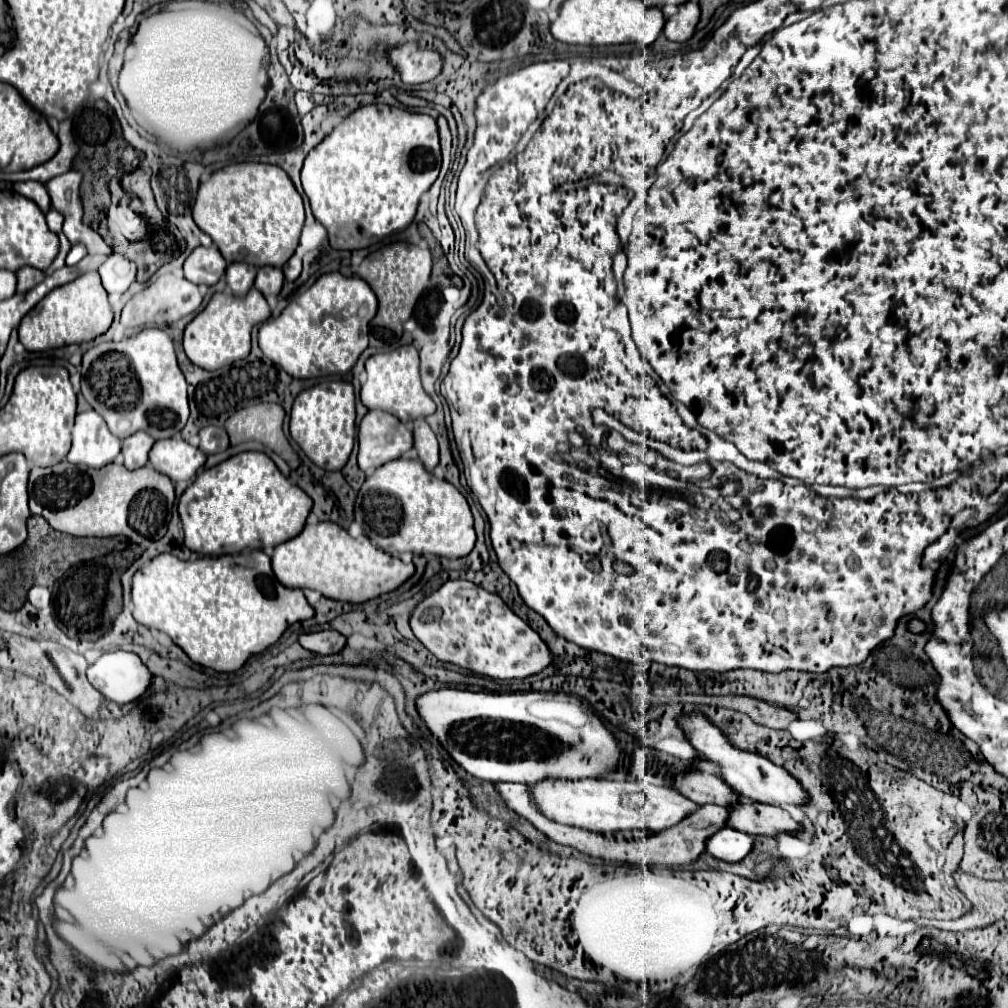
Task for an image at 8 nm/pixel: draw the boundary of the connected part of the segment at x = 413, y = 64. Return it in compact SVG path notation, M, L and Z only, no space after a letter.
M404 43L402 47L388 51L386 57L408 85L432 81L442 69L442 57L436 51L420 51L416 43Z

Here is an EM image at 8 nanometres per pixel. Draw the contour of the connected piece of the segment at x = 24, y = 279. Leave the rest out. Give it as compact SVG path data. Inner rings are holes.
M24 267L24 269L20 269L18 273L16 273L16 277L18 277L18 293L20 291L28 291L28 289L32 289L36 283L40 283L44 277L46 277L46 273L42 273L42 271L38 271L38 269L32 269L32 267Z

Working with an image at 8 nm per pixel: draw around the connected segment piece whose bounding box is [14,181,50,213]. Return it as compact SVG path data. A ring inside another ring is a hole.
M20 181L20 183L14 183L14 189L18 193L22 193L24 197L36 201L36 205L42 209L42 213L48 213L50 209L50 197L48 197L48 191L42 183L36 183L36 181Z

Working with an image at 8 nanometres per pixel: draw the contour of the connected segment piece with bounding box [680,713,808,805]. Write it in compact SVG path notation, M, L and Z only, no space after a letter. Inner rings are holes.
M690 713L680 719L680 727L684 729L690 743L704 753L706 761L714 761L718 767L722 767L724 781L734 787L740 795L766 805L808 805L808 791L782 767L772 765L772 761L756 755L746 753L728 743L728 739L720 733L718 727L714 727L702 713Z

